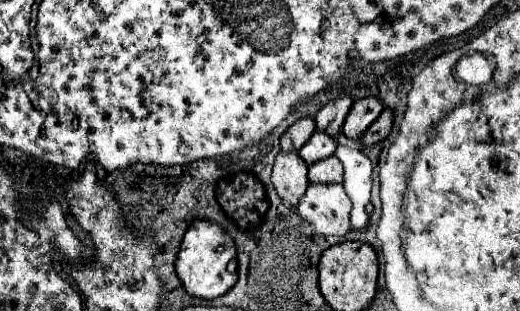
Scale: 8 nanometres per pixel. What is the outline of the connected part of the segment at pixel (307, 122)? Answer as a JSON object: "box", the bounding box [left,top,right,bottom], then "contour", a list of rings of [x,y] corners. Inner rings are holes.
{"box":[280,118,316,152],"contour":[[[302,118],[296,124],[292,124],[280,140],[282,152],[298,152],[300,146],[304,146],[308,142],[308,138],[314,134],[314,130],[316,130],[316,126],[314,126],[312,118]]]}

